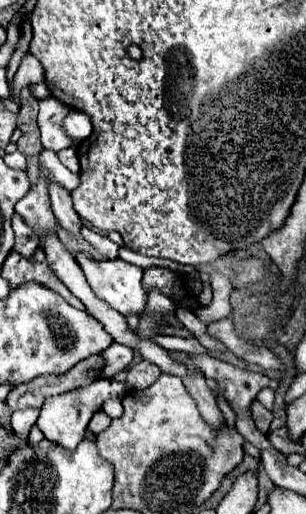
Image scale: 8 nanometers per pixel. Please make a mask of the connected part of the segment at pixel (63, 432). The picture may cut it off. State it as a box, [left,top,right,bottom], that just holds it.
[37,380,127,450]

